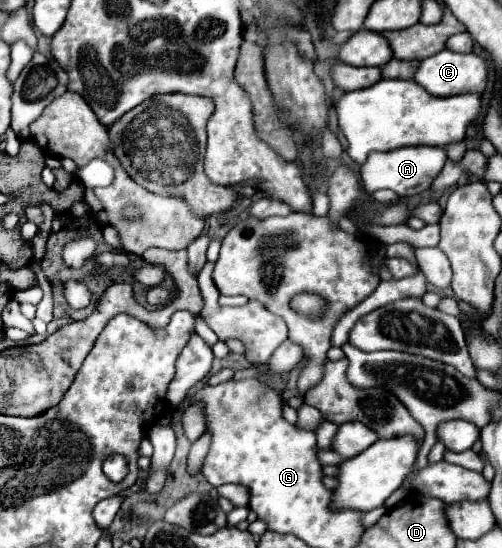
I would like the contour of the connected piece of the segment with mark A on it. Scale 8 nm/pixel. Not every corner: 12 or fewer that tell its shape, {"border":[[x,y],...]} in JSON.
{"border":[[445,150],[373,152],[361,166],[369,194],[415,196],[447,162]]}

